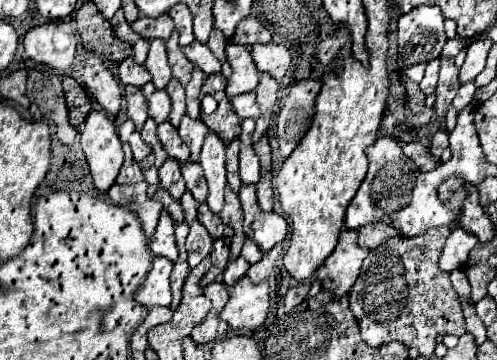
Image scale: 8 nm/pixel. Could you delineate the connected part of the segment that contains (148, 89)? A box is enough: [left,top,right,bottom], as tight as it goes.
[142,82,172,124]

